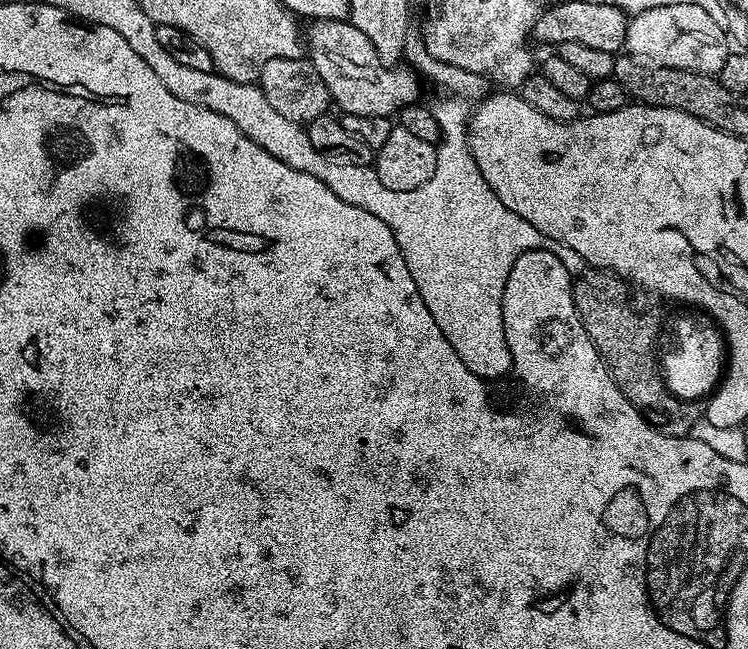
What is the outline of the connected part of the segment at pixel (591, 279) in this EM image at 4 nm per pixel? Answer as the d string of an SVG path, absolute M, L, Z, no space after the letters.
M589 267L587 270L581 271L579 273L578 279L575 281L572 297L576 302L576 309L578 310L578 314L582 318L582 322L586 326L586 330L590 334L592 341L594 342L596 349L600 351L600 357L604 361L605 364L608 365L608 371L611 372L612 376L616 379L616 385L624 391L624 397L627 398L630 403L636 407L638 411L642 413L643 416L651 422L656 429L664 436L692 436L692 427L702 419L702 408L699 403L695 400L682 400L677 397L674 393L672 393L667 385L665 384L665 379L662 375L662 364L658 359L658 352L656 356L656 332L652 329L652 324L647 320L646 317L643 316L642 313L639 312L638 309L632 305L632 300L628 297L628 291L630 291L629 285L625 280L621 278L621 276L615 276L613 272L608 272L605 268L593 268Z

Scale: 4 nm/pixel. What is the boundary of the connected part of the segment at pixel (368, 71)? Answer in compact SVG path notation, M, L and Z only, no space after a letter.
M319 20L306 32L306 56L311 60L314 70L322 74L322 82L326 82L328 92L332 95L335 107L340 107L341 113L349 116L386 116L395 117L400 109L417 103L420 97L421 77L408 68L389 66L378 54L366 34L358 30L348 20Z

